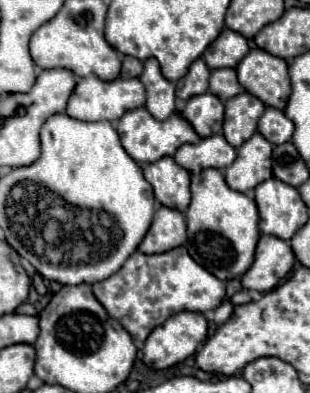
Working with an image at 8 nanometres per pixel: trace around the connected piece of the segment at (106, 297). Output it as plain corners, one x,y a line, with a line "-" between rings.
175,247
159,255
145,255
141,251
135,251
115,275
101,283
95,283
93,291
99,303
107,307
107,313
113,319
119,319
119,323
127,327
131,339
139,343
143,343
149,333
173,313
209,313
219,307
226,297
225,283
197,265
185,247

